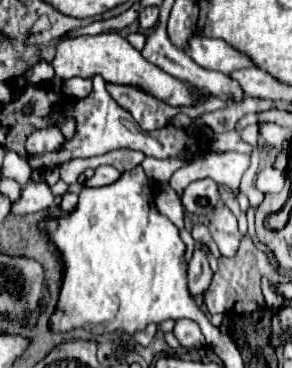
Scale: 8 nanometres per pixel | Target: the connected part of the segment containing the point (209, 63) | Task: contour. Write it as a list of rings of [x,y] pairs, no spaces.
[[[194,36],[194,40],[190,40],[188,54],[202,68],[218,70],[222,74],[232,74],[238,68],[254,66],[254,62],[244,52],[232,48],[228,42],[220,38]]]

